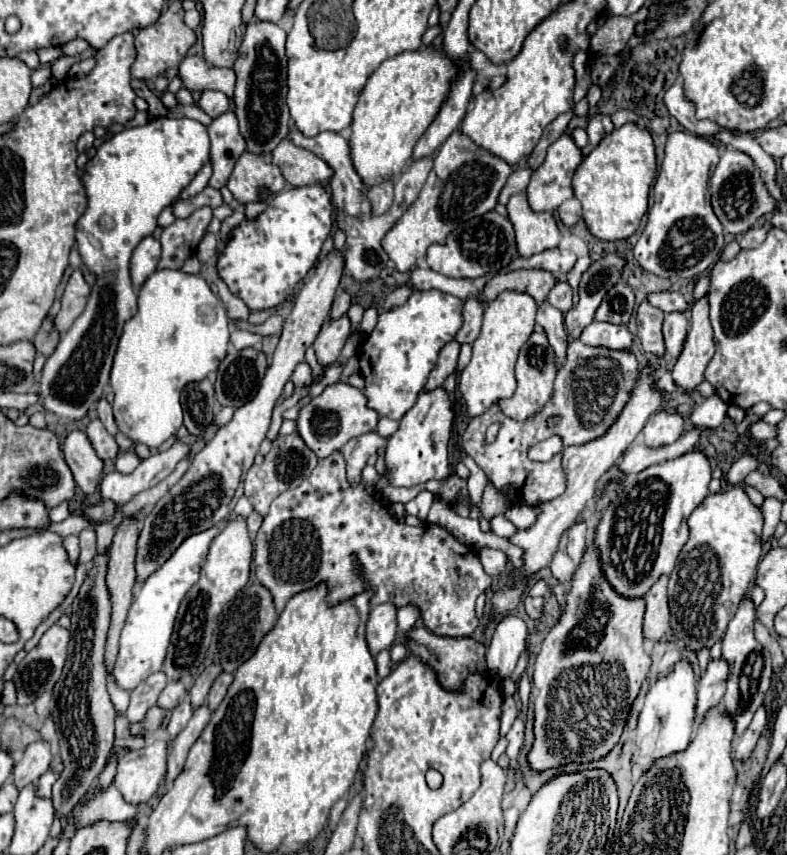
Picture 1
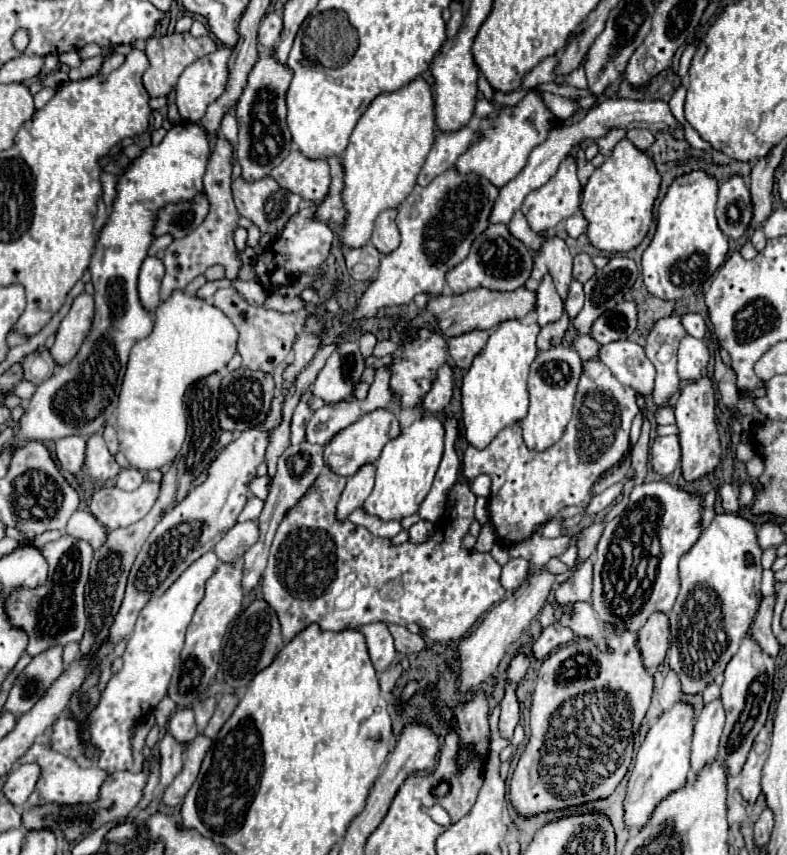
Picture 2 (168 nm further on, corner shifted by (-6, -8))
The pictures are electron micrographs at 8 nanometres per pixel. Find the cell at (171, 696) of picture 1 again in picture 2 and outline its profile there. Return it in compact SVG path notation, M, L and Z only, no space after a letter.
M178 709L168 723L168 731L170 731L170 735L174 735L176 741L180 741L182 745L188 745L192 741L192 737L198 735L192 709Z

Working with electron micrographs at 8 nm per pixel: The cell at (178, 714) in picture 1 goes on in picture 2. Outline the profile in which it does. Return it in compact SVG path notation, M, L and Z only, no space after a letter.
M166 733L160 743L158 743L158 749L160 749L160 763L162 763L162 775L160 775L160 783L164 787L168 787L174 777L180 773L182 769L182 757L184 757L184 747L170 735Z

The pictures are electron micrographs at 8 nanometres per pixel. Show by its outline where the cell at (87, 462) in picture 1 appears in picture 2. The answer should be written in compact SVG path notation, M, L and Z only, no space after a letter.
M70 435L56 439L56 459L60 461L60 467L66 471L80 471L84 465L84 453L86 453L86 439L80 435Z

